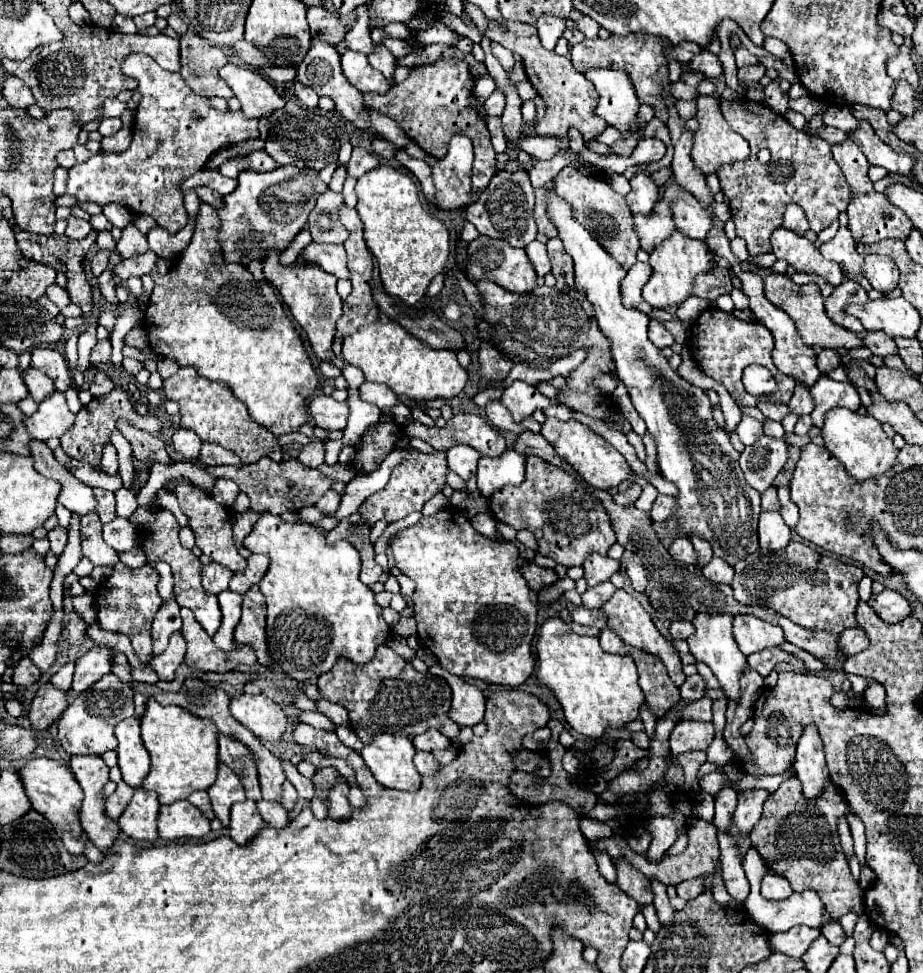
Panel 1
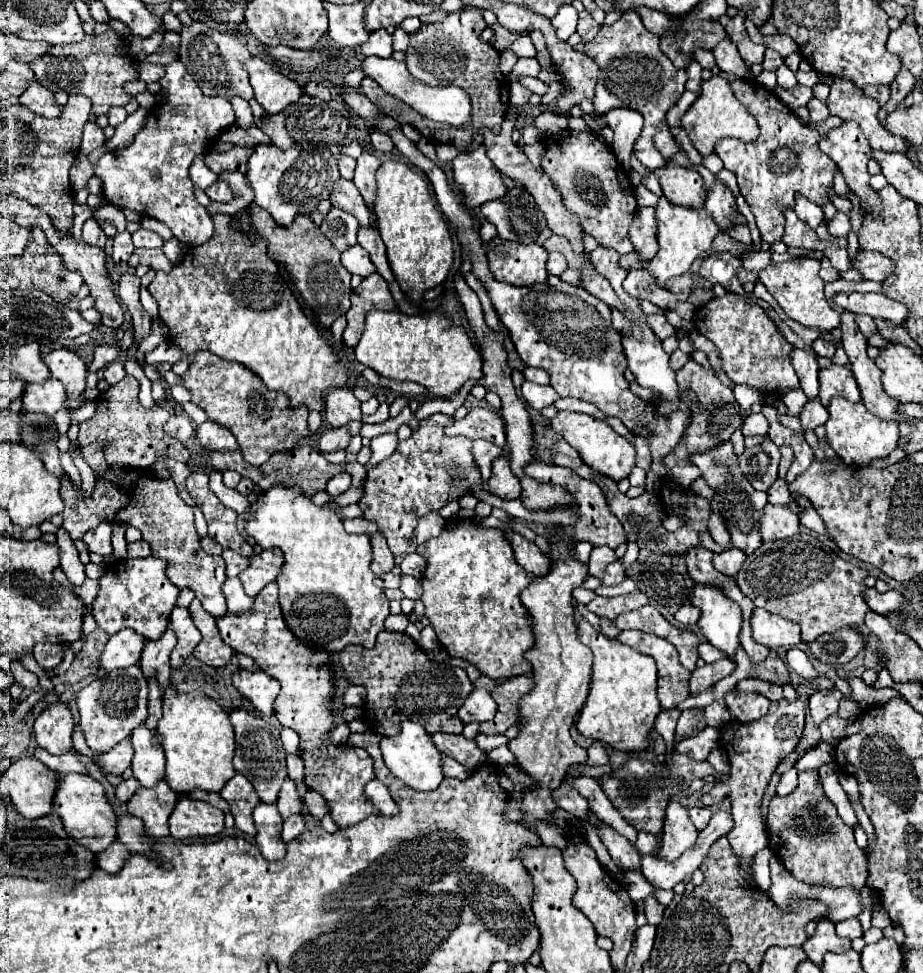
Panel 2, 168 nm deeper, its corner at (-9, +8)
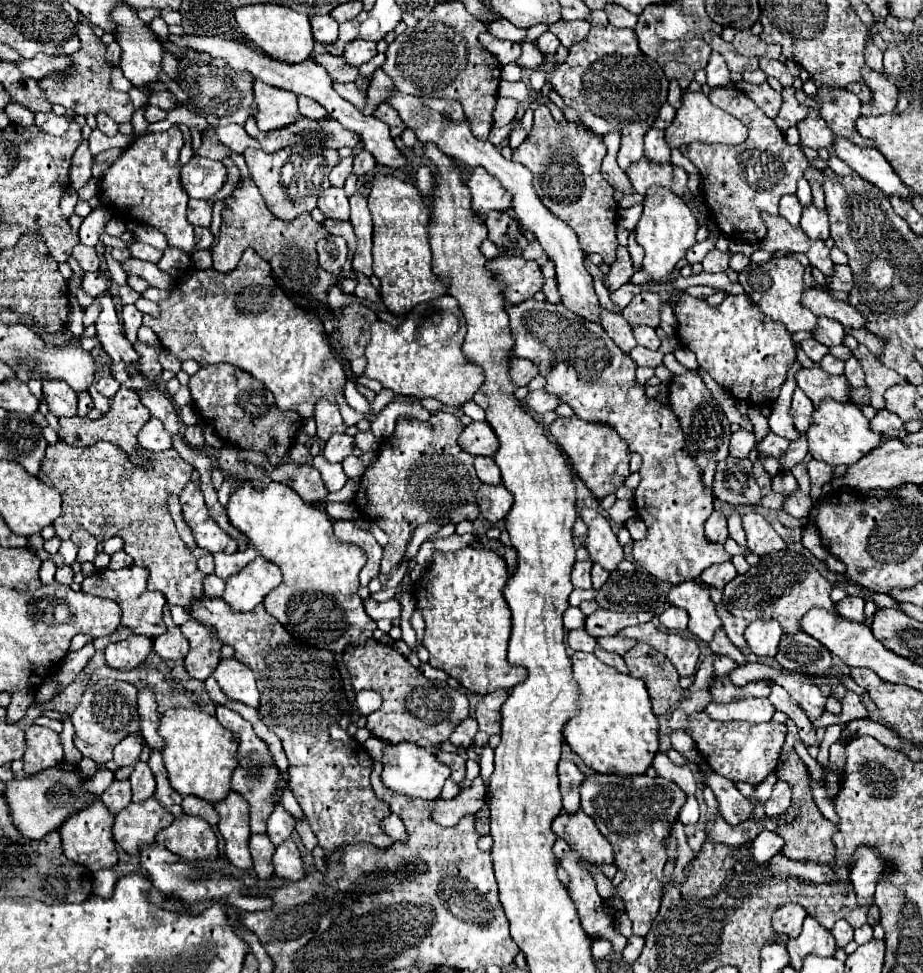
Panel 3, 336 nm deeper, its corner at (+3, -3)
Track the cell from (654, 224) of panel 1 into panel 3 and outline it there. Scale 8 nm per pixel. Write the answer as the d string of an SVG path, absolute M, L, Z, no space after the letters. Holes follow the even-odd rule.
M618 247L616 255L618 255L618 259L610 265L610 273L606 275L606 287L610 291L618 289L622 283L628 283L632 273L634 273L634 263L632 263L632 257L630 257L628 249Z

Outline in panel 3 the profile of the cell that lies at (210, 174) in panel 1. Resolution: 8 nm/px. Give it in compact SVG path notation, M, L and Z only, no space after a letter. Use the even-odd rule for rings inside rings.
M197 226L194 228L194 233L196 241L198 241L198 247L202 247L202 249L208 249L208 247L212 245L212 241L214 241L214 235L212 235L210 227Z

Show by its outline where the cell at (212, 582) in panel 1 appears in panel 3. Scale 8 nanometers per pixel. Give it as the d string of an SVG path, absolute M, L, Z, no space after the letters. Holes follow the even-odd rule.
M248 547L246 551L238 551L238 553L234 553L234 555L216 553L216 555L214 555L214 563L216 563L214 573L216 573L220 579L226 581L230 575L238 573L240 569L244 569L256 555L258 555L258 553L256 553L254 547Z

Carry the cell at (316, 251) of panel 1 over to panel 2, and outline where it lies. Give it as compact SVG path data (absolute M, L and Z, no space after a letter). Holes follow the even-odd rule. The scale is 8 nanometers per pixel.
M352 246L348 248L346 252L342 252L342 264L348 272L352 274L358 274L358 276L370 276L376 272L376 266L372 264L368 252L362 248L362 246Z

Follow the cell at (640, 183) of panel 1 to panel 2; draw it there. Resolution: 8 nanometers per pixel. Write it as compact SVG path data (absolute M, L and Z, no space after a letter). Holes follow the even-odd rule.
M634 10L622 14L618 22L612 26L602 26L598 36L584 44L584 54L592 58L600 66L600 82L596 86L594 96L594 110L596 114L606 114L606 96L614 96L616 106L628 106L644 116L644 128L634 144L636 158L648 168L656 170L666 164L664 156L654 146L654 132L656 126L666 118L670 106L678 102L684 92L686 70L674 68L666 54L660 50L660 36L648 32Z

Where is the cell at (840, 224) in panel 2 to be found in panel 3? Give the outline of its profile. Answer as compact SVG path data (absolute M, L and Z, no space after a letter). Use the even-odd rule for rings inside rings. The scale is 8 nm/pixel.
M810 205L810 207L804 209L800 227L802 227L802 231L804 231L810 239L826 241L826 239L830 237L830 231L828 231L828 215L826 215L826 211L816 209L814 205Z

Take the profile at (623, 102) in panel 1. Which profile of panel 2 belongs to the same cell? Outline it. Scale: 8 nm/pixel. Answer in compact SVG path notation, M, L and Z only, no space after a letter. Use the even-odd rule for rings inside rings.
M618 108L606 114L606 122L614 132L612 140L614 156L626 170L630 170L630 156L634 150L634 142L642 130L642 116L634 110Z

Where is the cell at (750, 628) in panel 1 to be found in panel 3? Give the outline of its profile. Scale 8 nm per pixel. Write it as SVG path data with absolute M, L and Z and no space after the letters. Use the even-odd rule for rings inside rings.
M752 621L744 631L748 647L760 657L774 657L778 653L782 635L784 631L778 621Z

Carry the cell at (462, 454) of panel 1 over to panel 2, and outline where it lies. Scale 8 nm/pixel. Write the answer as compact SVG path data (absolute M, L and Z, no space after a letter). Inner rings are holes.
M476 440L472 452L474 452L474 460L476 460L476 464L482 472L482 486L485 490L489 490L488 478L492 474L492 460L498 458L498 456L504 456L506 452L504 452L504 448L498 448L488 440Z

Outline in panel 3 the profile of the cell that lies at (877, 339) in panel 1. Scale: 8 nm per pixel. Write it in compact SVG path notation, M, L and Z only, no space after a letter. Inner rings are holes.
M820 317L820 319L818 319L818 329L816 329L814 337L816 337L820 343L824 343L826 347L834 347L834 345L842 345L842 343L844 343L846 329L844 329L844 325L840 325L838 321Z

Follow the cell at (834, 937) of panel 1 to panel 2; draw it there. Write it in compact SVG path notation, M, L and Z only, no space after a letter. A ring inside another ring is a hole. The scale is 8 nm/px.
M848 918L844 922L838 922L836 924L836 932L838 936L844 936L844 938L860 938L862 936L862 928L860 928L860 920L858 918Z

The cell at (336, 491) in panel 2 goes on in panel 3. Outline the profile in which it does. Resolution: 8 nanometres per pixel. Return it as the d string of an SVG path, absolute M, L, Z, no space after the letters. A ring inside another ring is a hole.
M316 455L316 457L314 457L314 467L322 473L322 479L324 479L324 485L326 485L326 489L328 489L328 493L340 491L340 489L344 487L344 483L346 483L348 477L346 477L344 471L342 471L342 463L332 465L332 463L324 461L322 455Z

